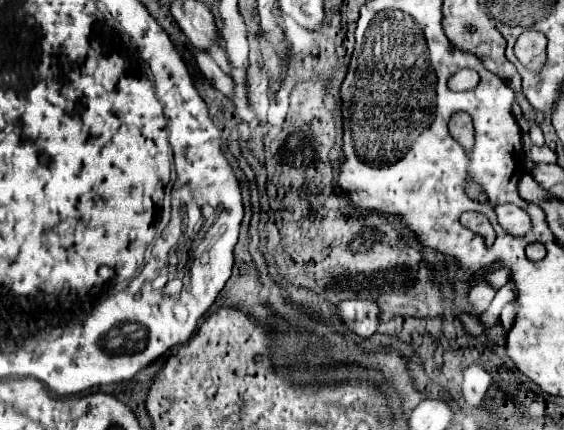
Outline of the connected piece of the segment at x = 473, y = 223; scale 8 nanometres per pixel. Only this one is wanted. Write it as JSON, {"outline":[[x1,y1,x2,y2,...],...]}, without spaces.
{"outline":[[465,212,461,215,460,222,471,230,478,230,478,233,485,237,485,244,488,247,490,247,490,240,494,240,496,238,496,233,484,214]]}

